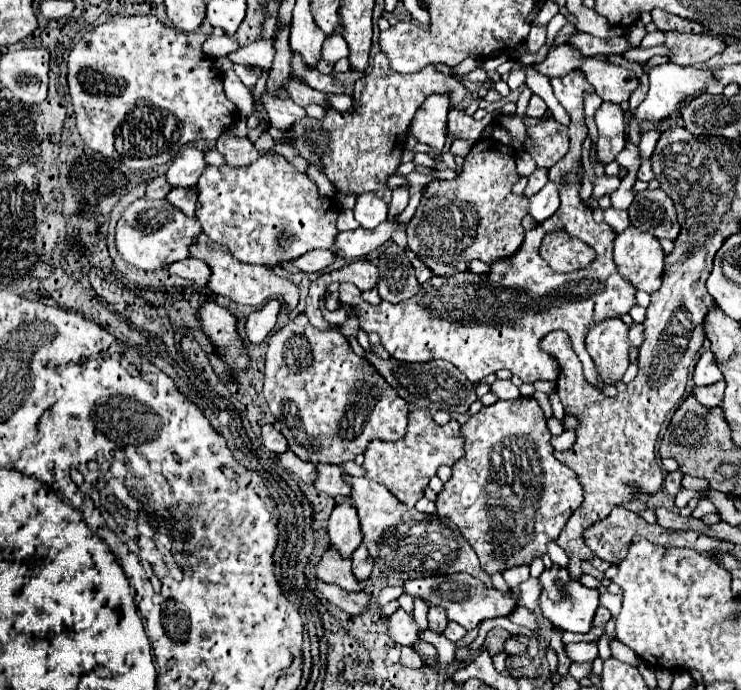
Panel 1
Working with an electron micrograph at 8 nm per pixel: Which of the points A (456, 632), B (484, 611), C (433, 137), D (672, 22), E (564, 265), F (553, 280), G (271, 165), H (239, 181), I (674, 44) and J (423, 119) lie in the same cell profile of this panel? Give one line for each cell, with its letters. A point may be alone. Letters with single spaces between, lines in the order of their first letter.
A
B
C J
D
E
F
G H
I

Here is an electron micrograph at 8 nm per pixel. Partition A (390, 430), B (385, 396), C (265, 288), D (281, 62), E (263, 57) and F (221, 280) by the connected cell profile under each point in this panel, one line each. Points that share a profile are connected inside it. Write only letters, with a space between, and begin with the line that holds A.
A B
C F
D
E

